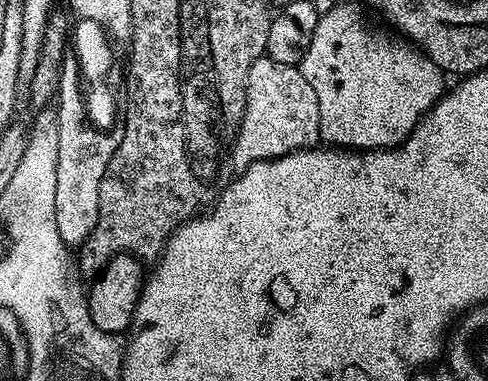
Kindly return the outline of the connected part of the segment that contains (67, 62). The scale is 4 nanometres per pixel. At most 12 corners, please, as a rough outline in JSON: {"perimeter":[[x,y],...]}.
{"perimeter":[[76,55],[55,96],[54,215],[68,247],[99,218],[100,185],[119,146],[89,127]]}

